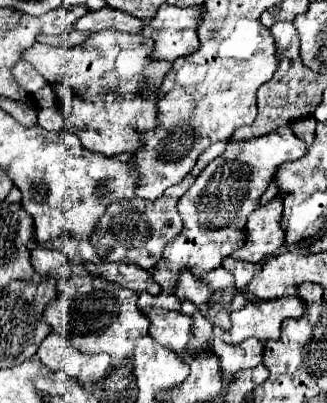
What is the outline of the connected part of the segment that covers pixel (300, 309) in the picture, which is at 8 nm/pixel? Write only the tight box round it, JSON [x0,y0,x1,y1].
[214,296,306,344]

